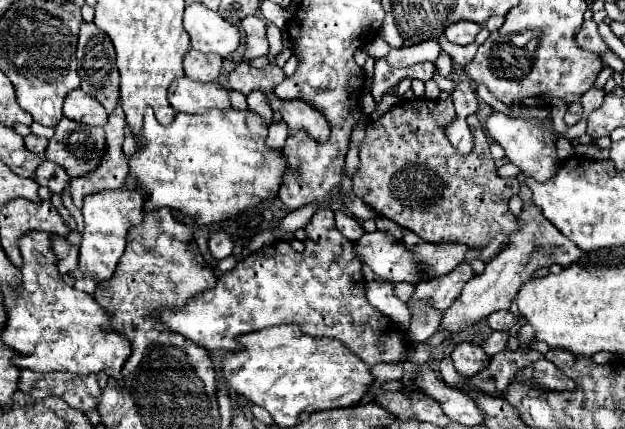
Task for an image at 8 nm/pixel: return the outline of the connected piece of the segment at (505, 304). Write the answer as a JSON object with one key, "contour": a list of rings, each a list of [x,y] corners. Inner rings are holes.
{"contour":[[[524,182],[520,184],[520,198],[524,202],[524,210],[518,218],[522,224],[520,234],[516,234],[516,238],[512,238],[512,242],[508,242],[508,246],[504,246],[496,254],[496,258],[486,264],[484,274],[474,276],[472,280],[466,282],[460,298],[456,298],[452,302],[452,306],[442,314],[442,322],[440,322],[442,332],[458,334],[458,332],[478,324],[482,318],[486,318],[492,312],[508,310],[512,298],[516,296],[516,290],[534,274],[536,268],[550,266],[550,264],[560,264],[562,268],[568,268],[584,256],[584,252],[578,246],[574,246],[574,242],[564,238],[560,234],[560,230],[556,230],[556,226],[552,226],[540,214],[540,210],[536,210],[536,206],[532,206],[532,202],[528,202],[528,190],[524,190]]]}

